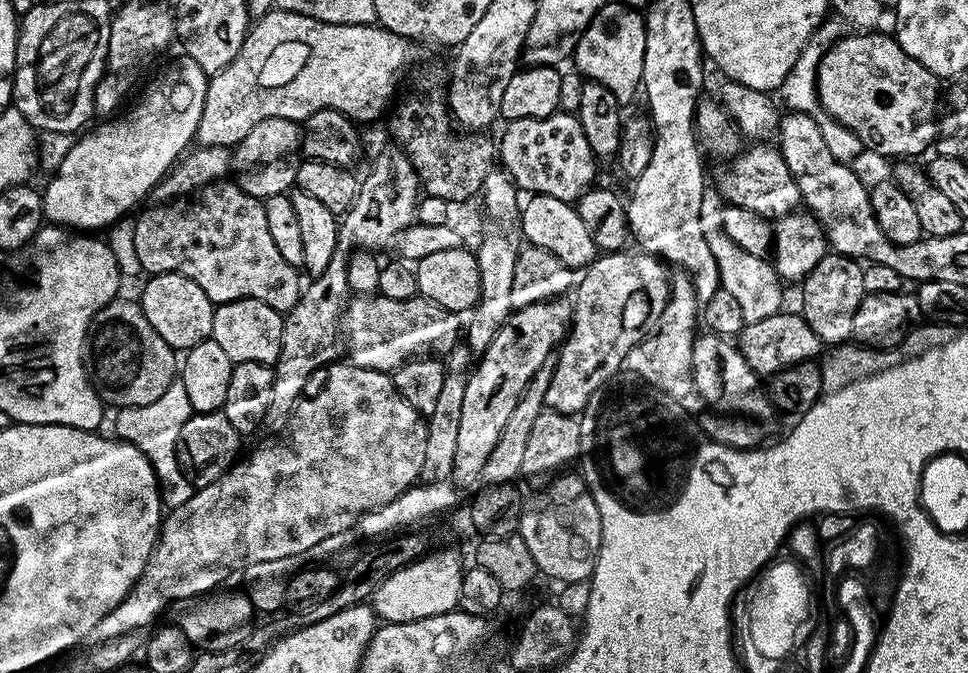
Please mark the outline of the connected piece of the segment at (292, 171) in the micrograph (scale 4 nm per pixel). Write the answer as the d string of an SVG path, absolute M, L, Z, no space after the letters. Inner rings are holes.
M266 118L258 122L258 126L254 126L232 152L234 179L240 189L260 200L287 193L296 183L296 171L302 159L301 135L301 125L294 120Z

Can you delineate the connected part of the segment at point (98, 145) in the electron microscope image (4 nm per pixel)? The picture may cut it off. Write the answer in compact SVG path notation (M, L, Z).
M187 54L180 56L149 84L138 104L126 116L103 121L98 128L88 134L83 133L77 139L61 166L49 177L50 182L43 187L43 210L49 223L79 232L96 232L98 228L104 230L111 227L117 220L123 219L136 202L147 193L149 195L187 151L196 137L199 119L202 118L210 78L198 62Z

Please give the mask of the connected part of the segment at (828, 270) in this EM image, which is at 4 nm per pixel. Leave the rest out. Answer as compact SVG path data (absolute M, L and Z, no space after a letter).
M829 251L802 281L801 288L804 289L800 292L800 300L804 303L803 318L825 345L844 346L852 340L854 313L866 294L862 286L863 273L861 261Z

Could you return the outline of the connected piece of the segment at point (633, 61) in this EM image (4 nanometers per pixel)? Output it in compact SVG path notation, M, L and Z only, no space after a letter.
M605 2L594 14L590 26L580 35L574 53L575 71L580 76L606 86L612 91L614 98L620 100L621 105L628 106L642 88L642 62L646 58L646 30L644 29L644 16L635 8L628 7L627 3L612 4Z

